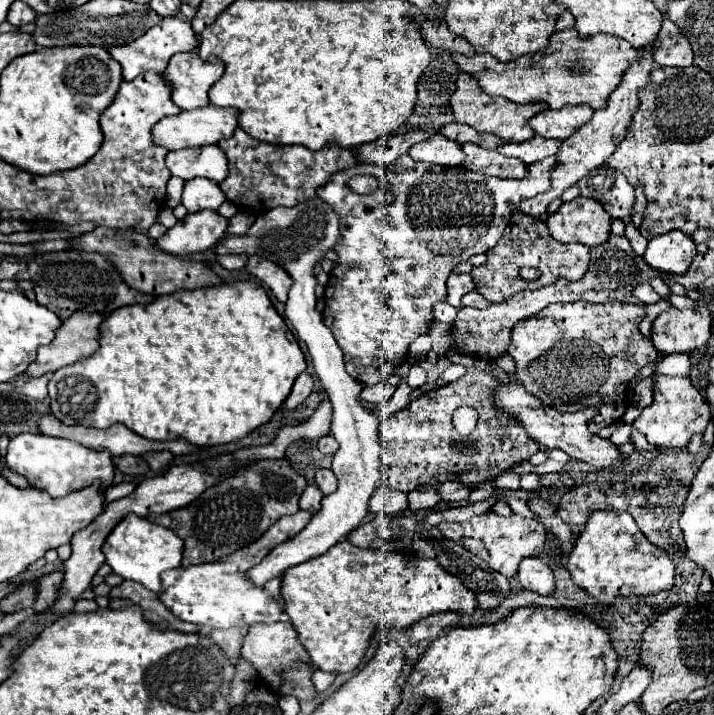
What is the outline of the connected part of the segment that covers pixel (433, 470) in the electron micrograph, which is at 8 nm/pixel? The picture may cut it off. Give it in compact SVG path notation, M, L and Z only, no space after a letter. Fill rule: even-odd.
M471 366L467 368L467 374L457 382L445 384L441 390L425 392L407 408L395 412L391 418L385 420L383 440L385 450L389 452L387 484L393 490L411 492L417 486L439 486L447 480L455 480L469 488L475 488L485 482L493 482L493 478L507 472L514 464L529 460L533 454L539 452L539 444L529 438L525 430L520 428L518 432L509 432L511 420L505 420L503 416L493 416L493 412L489 412L489 380L489 374ZM461 406L471 406L479 414L477 428L467 438L461 438L451 424L453 412ZM455 440L477 444L477 456L455 452Z

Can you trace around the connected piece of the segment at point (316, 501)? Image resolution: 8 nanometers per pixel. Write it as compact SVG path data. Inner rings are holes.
M307 484L307 488L303 490L301 494L301 500L299 500L299 506L309 510L309 512L317 512L321 508L321 490L315 486L315 484Z

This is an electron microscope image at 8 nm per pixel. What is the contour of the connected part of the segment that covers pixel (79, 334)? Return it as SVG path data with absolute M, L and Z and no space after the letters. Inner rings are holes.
M73 312L57 330L55 340L49 346L41 346L37 360L29 364L27 374L31 376L43 376L47 372L55 372L61 366L73 364L85 356L91 356L99 348L99 338L101 338L101 324L105 320L105 314L99 312Z

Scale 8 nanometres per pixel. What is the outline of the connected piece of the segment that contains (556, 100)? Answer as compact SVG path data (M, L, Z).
M557 30L551 36L547 50L539 50L529 56L521 56L511 62L497 62L489 54L457 54L457 64L463 72L473 76L481 90L489 96L503 96L513 102L545 102L549 108L563 108L567 104L589 104L591 108L603 108L605 100L619 84L625 68L637 60L639 52L625 40L595 34L579 38L577 30Z

